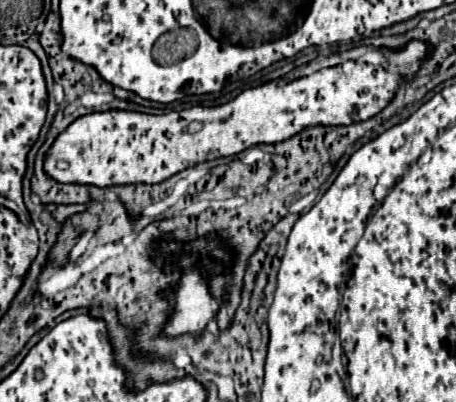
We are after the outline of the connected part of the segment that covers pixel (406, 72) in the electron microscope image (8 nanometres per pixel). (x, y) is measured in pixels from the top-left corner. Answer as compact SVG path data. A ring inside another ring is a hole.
M411 40L401 50L375 48L369 60L361 48L353 48L335 66L317 64L313 70L309 68L309 74L295 70L279 80L243 90L221 106L193 106L161 116L129 110L91 112L73 120L55 138L45 154L43 170L59 184L99 188L157 184L199 162L233 156L255 144L285 142L309 126L349 126L363 122L391 102L399 84L415 74L415 68L419 68L419 62L429 52L431 46L421 40ZM193 120L203 122L197 134L185 132Z

